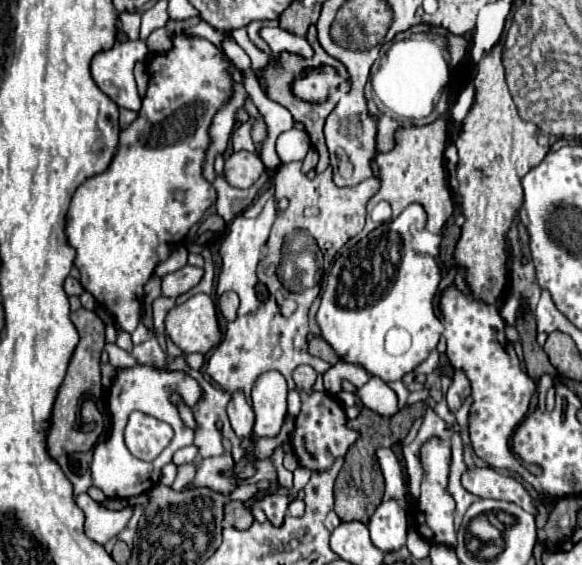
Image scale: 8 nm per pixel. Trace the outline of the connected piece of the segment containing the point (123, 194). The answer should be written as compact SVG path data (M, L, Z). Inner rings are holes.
M186 33L174 35L172 47L170 47L168 51L156 53L156 55L152 57L152 61L150 61L150 65L148 65L148 73L150 73L150 79L148 79L146 95L144 95L144 99L142 99L142 107L140 107L140 111L138 111L138 119L132 121L132 123L120 133L118 149L116 149L116 153L114 153L114 157L112 157L108 169L106 169L104 173L98 173L98 175L94 175L94 177L90 177L88 181L84 181L84 183L76 189L76 193L72 195L72 201L70 201L68 215L66 215L66 239L68 239L68 245L76 251L76 261L74 261L74 265L76 265L78 271L80 271L80 283L84 285L86 291L90 291L90 293L96 297L96 301L98 301L102 307L106 307L106 309L114 315L114 319L116 319L116 323L120 325L120 329L124 329L124 331L128 331L128 333L132 333L132 331L136 329L136 325L140 323L140 307L142 307L142 297L144 297L144 285L146 285L148 279L152 277L154 269L156 269L162 261L166 261L166 259L172 255L172 251L174 251L174 249L182 243L182 239L186 237L188 229L190 229L192 225L196 225L196 223L202 219L204 211L206 211L210 205L216 203L216 191L214 191L212 185L206 181L206 177L204 177L204 173L202 173L202 165L204 165L204 161L206 161L206 151L208 151L208 145L210 145L210 133L208 133L208 129L210 129L210 125L212 125L212 119L214 119L214 115L222 109L222 105L226 105L228 99L232 97L230 59L224 57L224 51L222 51L220 47L216 47L214 43L210 43L208 39L202 39L202 37L198 37L198 35L186 35ZM172 191L180 191L180 195L182 195L182 199L178 201L178 205L180 205L178 211L180 211L180 213L154 213L154 211L158 211L158 205L156 205L156 209L154 209L154 203L162 197L162 193L164 193L164 195L170 195Z

